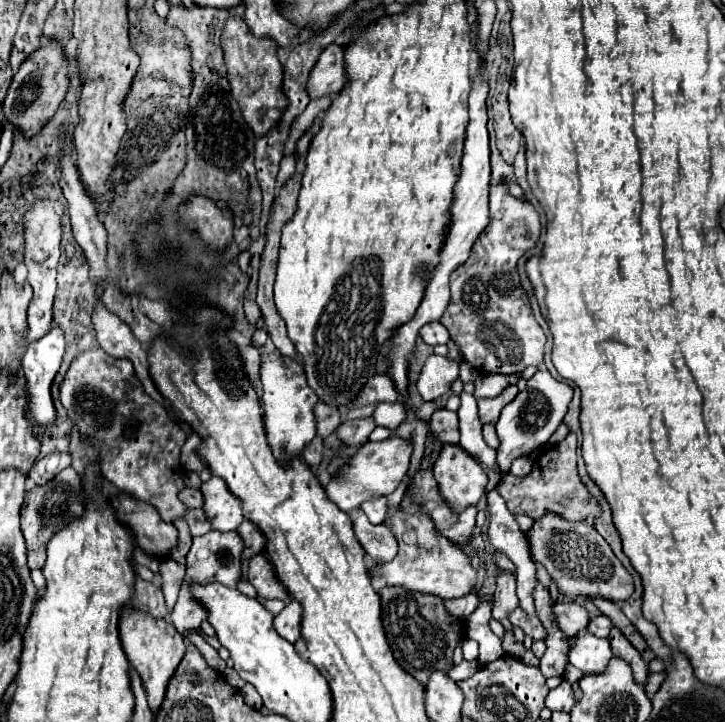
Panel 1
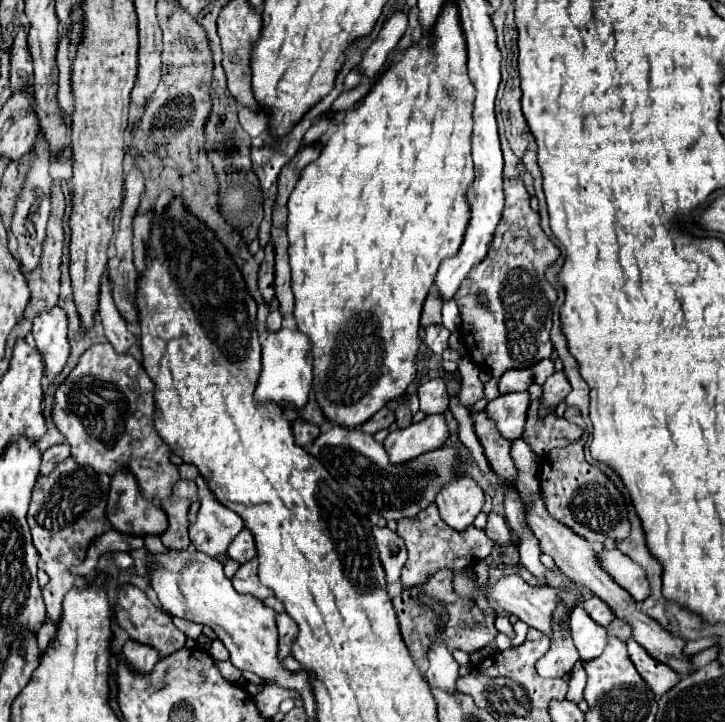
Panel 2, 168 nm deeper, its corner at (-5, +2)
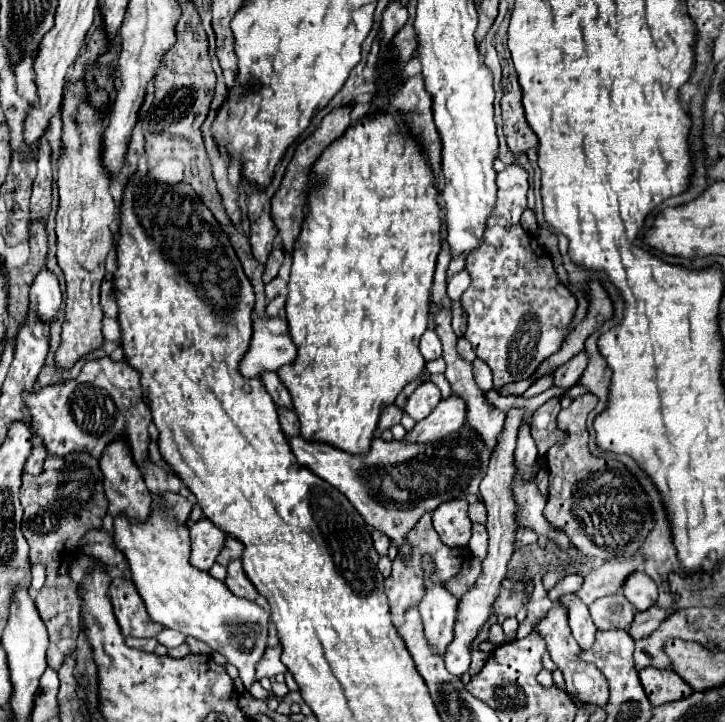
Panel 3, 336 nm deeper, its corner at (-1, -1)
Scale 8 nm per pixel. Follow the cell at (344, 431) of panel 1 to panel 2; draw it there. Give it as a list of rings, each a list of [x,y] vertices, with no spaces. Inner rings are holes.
[[[383,407],[381,411],[377,411],[377,413],[371,417],[371,421],[367,421],[367,423],[361,425],[361,431],[373,435],[373,433],[377,433],[377,431],[381,431],[381,429],[387,429],[393,421],[395,421],[393,411],[387,409],[387,407]]]

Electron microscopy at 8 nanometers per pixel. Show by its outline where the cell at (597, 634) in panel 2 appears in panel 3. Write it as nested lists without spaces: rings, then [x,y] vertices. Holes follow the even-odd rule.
[[[567,594],[567,596],[561,596],[561,600],[569,606],[569,628],[577,640],[577,644],[581,646],[581,650],[587,650],[595,644],[595,624],[589,616],[589,610],[587,606],[577,600],[573,594]]]

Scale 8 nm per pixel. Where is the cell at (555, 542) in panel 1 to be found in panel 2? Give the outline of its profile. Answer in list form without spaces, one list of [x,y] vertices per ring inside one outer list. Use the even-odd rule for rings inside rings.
[[[603,549],[599,557],[603,557],[603,565],[607,565],[611,577],[615,577],[615,581],[619,581],[619,585],[623,585],[637,603],[651,595],[645,571],[639,569],[639,565],[635,565],[629,557],[619,553],[619,549]]]

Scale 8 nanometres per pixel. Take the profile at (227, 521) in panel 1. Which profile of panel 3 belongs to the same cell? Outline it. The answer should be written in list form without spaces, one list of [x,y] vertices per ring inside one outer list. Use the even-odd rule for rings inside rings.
[[[205,516],[195,522],[195,526],[189,530],[191,534],[191,564],[199,570],[209,570],[219,552],[223,550],[223,544],[227,540],[227,532],[223,532],[219,526],[215,526]]]

